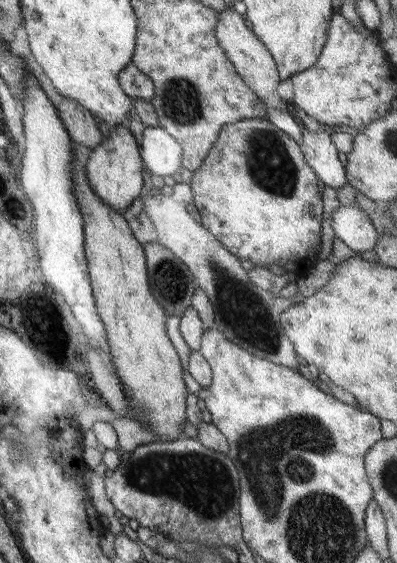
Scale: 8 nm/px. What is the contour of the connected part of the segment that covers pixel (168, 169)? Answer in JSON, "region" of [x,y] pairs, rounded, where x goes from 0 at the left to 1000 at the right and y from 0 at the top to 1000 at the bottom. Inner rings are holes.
{"region":[[[363,224],[353,277],[363,302],[378,309],[431,313],[456,295],[458,263],[408,226]]]}

